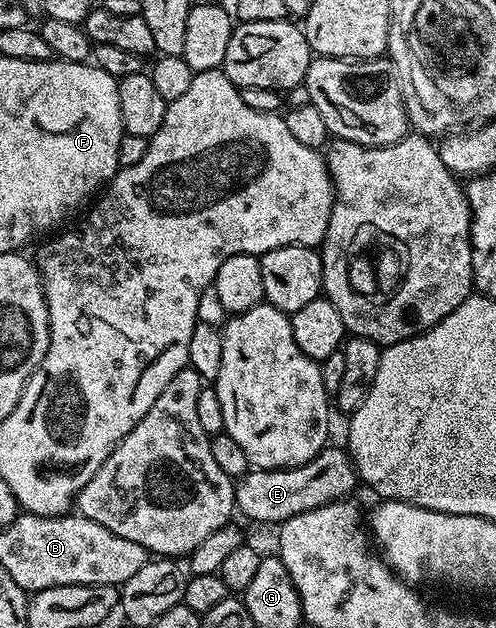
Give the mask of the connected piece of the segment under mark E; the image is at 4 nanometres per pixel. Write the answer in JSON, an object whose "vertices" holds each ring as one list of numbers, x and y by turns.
{"vertices":[[327,445,308,464,287,470,259,470,251,468,237,479,234,487,234,504,239,515,254,522,281,524,300,516,312,508,340,502,351,497,354,485,359,485,358,472,349,453,341,445]]}

